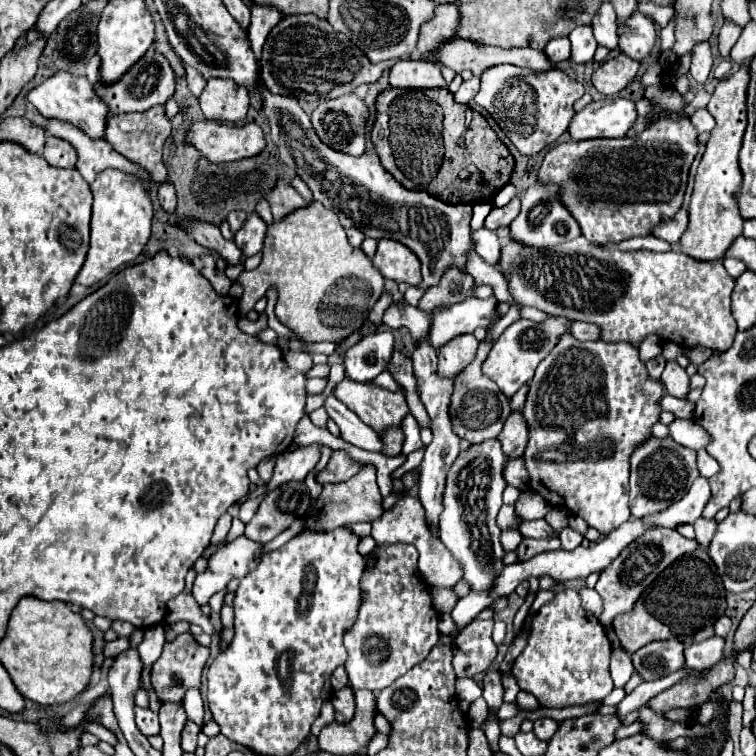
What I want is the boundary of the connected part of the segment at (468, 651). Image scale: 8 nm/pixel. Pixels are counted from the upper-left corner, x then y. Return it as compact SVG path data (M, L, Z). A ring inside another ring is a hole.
M473 620L455 640L453 668L457 678L473 678L487 672L497 658L497 646L491 638L493 620Z

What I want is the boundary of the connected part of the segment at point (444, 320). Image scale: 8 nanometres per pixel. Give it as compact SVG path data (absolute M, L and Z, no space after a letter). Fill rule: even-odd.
M475 298L453 304L445 312L431 318L431 344L441 348L445 342L459 334L473 332L475 328L489 328L497 318L497 298Z

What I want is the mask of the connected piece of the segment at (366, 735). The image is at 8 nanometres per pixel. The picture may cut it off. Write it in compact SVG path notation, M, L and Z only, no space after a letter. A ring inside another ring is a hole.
M367 690L355 692L357 708L355 716L347 724L333 722L325 726L319 734L319 748L331 754L357 754L361 748L367 748L373 736L377 734L375 728L375 696Z

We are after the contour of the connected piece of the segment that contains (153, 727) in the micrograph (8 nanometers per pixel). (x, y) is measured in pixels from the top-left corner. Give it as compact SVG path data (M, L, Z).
M135 706L135 722L137 722L137 728L139 728L145 736L159 734L157 714L151 712L149 708L139 708L139 706Z

